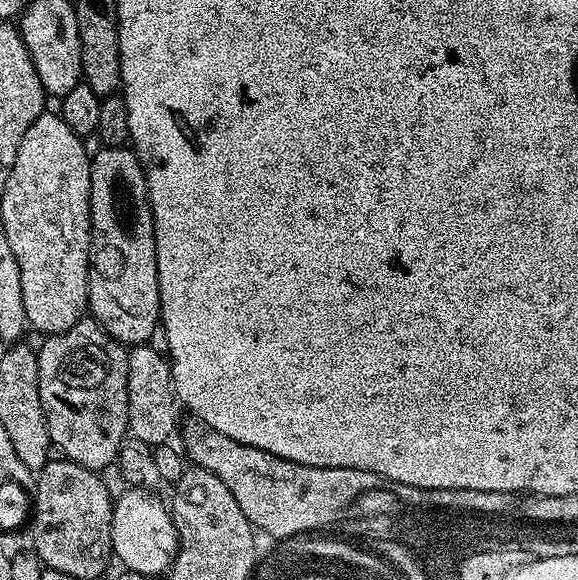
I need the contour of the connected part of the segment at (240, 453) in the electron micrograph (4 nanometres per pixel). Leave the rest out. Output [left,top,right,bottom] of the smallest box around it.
[182,420,381,532]

